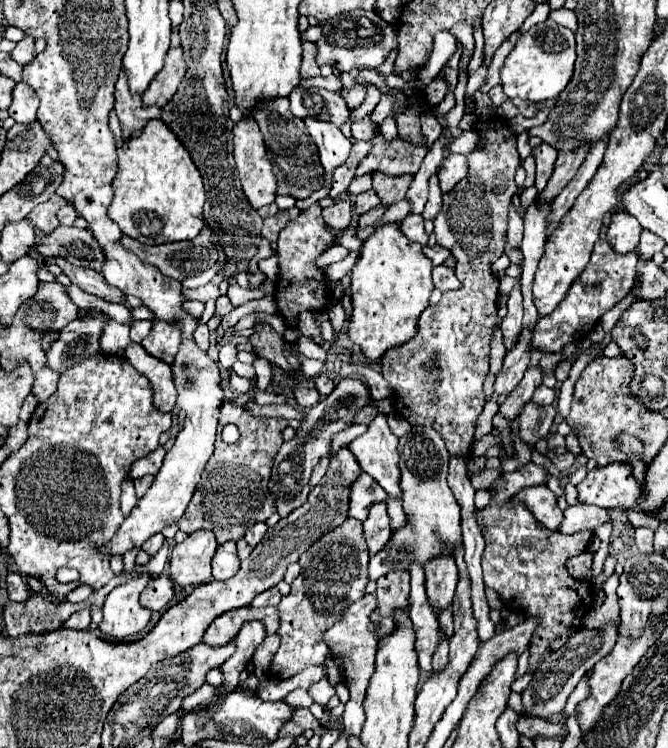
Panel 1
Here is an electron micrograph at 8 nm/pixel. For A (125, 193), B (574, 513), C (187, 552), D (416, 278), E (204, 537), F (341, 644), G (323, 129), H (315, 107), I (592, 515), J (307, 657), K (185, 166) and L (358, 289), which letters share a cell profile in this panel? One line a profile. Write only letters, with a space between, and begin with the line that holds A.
A K
B I
C E
D L
F
G
H
J

